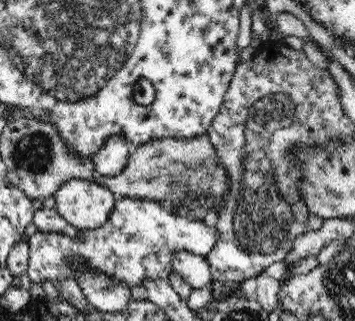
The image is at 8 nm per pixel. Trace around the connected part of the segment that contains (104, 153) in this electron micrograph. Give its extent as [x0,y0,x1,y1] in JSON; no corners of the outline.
[92,133,129,175]

